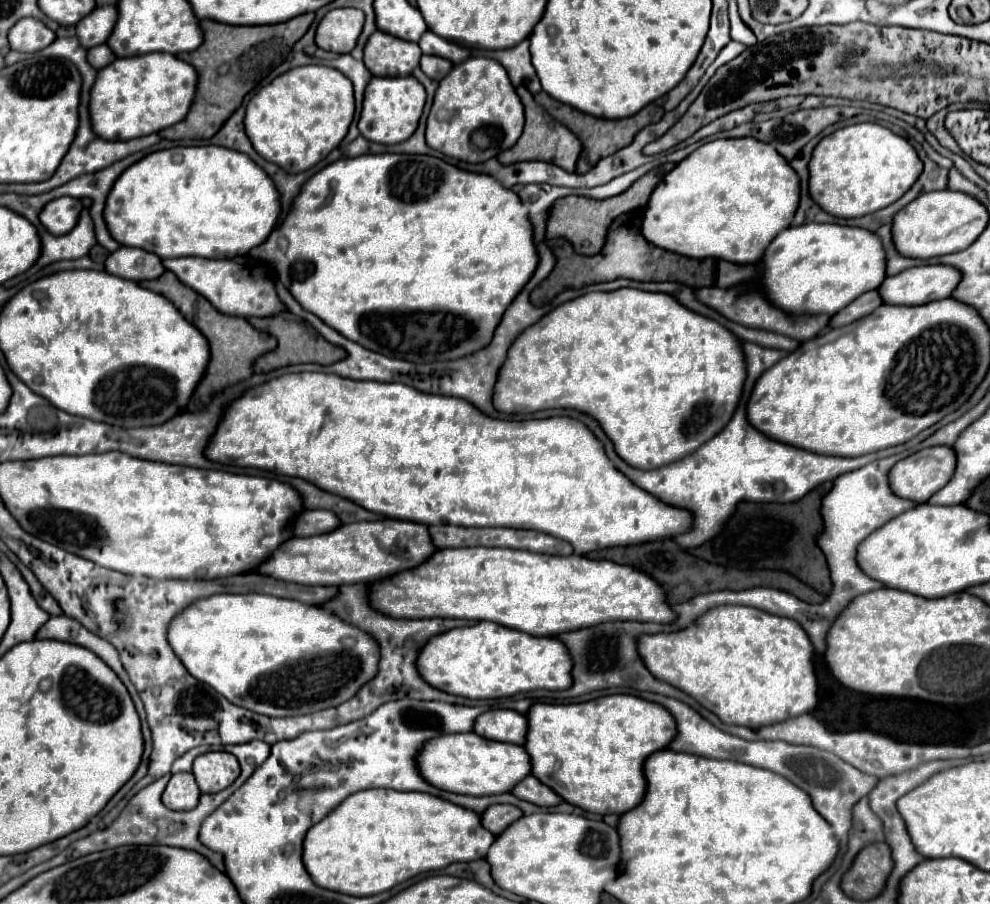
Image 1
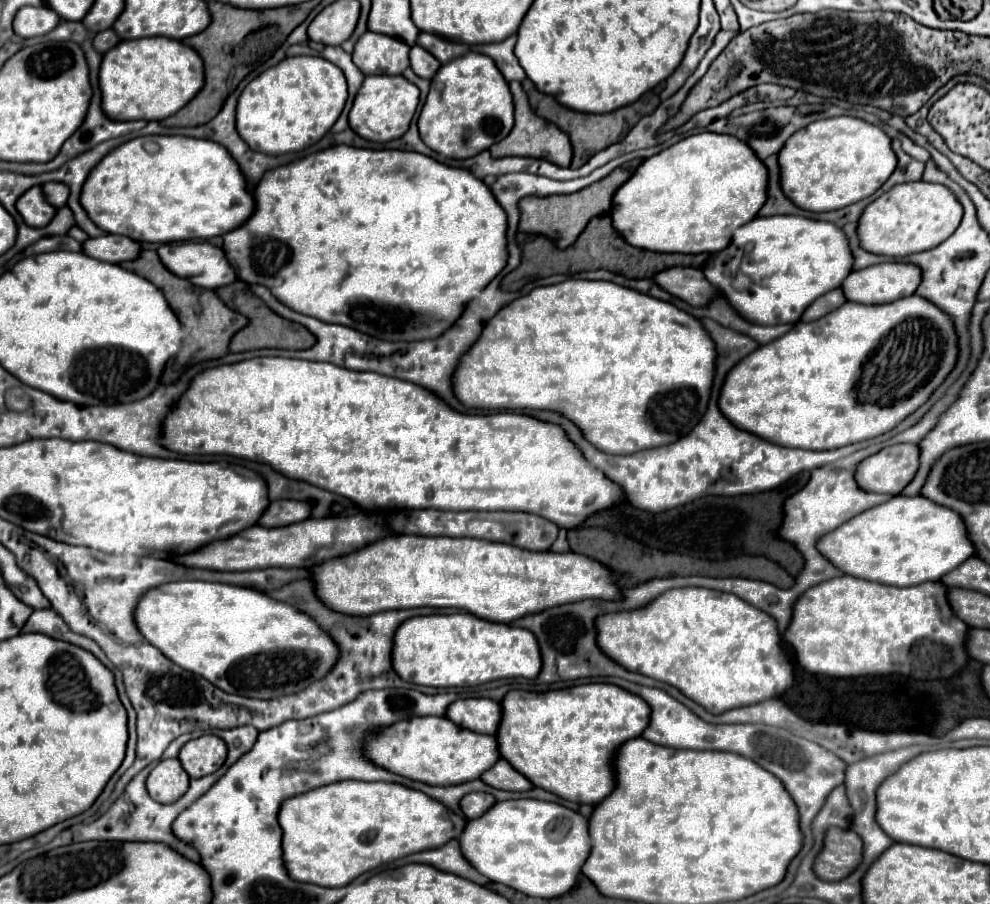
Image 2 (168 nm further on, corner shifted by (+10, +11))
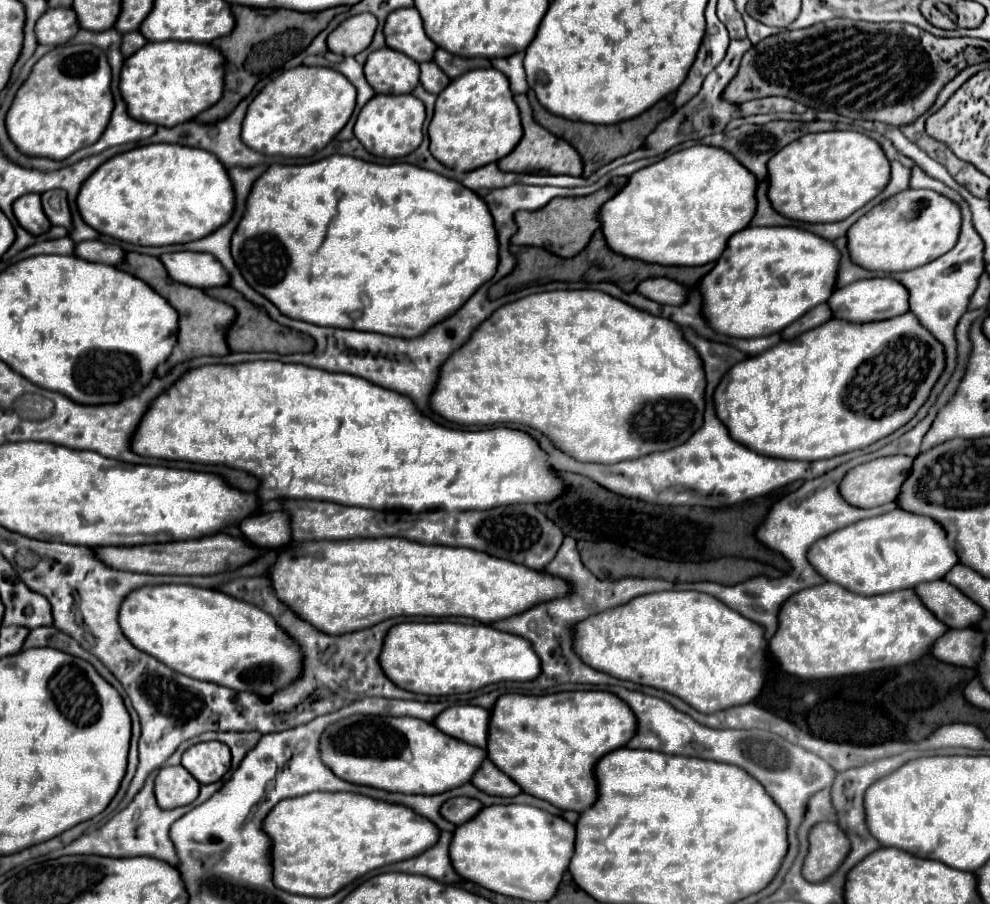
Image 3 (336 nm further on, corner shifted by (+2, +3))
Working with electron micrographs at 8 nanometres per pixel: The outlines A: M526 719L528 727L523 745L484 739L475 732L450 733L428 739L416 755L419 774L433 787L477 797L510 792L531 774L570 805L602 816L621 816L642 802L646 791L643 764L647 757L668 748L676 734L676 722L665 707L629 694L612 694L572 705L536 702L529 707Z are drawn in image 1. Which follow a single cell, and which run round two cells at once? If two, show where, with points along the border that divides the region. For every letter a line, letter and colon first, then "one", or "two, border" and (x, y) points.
A: two, border (522, 745), (523, 750), (529, 756), (531, 773)

